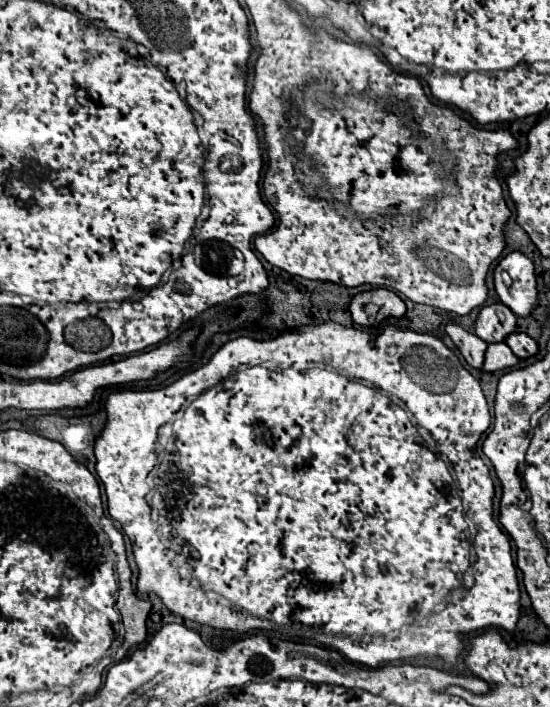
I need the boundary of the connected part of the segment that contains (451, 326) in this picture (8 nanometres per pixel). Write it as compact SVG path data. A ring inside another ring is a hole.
M448 323L446 325L446 333L452 337L454 345L458 347L458 351L462 353L462 357L466 359L466 363L474 369L482 369L482 363L484 363L484 353L486 353L486 347L488 343L482 341L480 337L476 337L474 333L468 333L464 331L460 325L456 323Z

